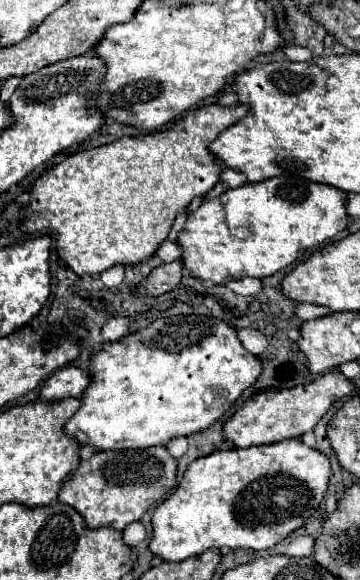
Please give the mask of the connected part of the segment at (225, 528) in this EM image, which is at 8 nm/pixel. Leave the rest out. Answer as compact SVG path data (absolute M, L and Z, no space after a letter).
M286 439L272 445L246 447L246 449L220 449L206 457L192 461L176 491L164 499L152 513L152 539L148 549L168 561L178 563L188 557L198 557L206 549L270 549L292 531L304 525L304 521L318 511L328 489L330 461L320 451L306 447L300 439Z

